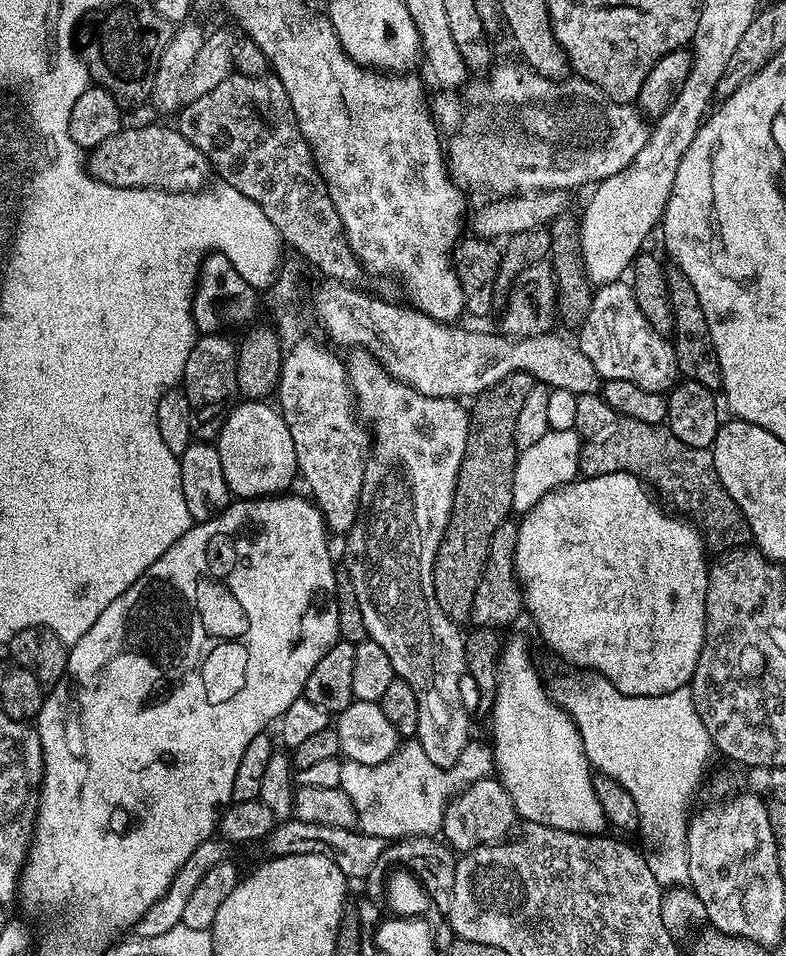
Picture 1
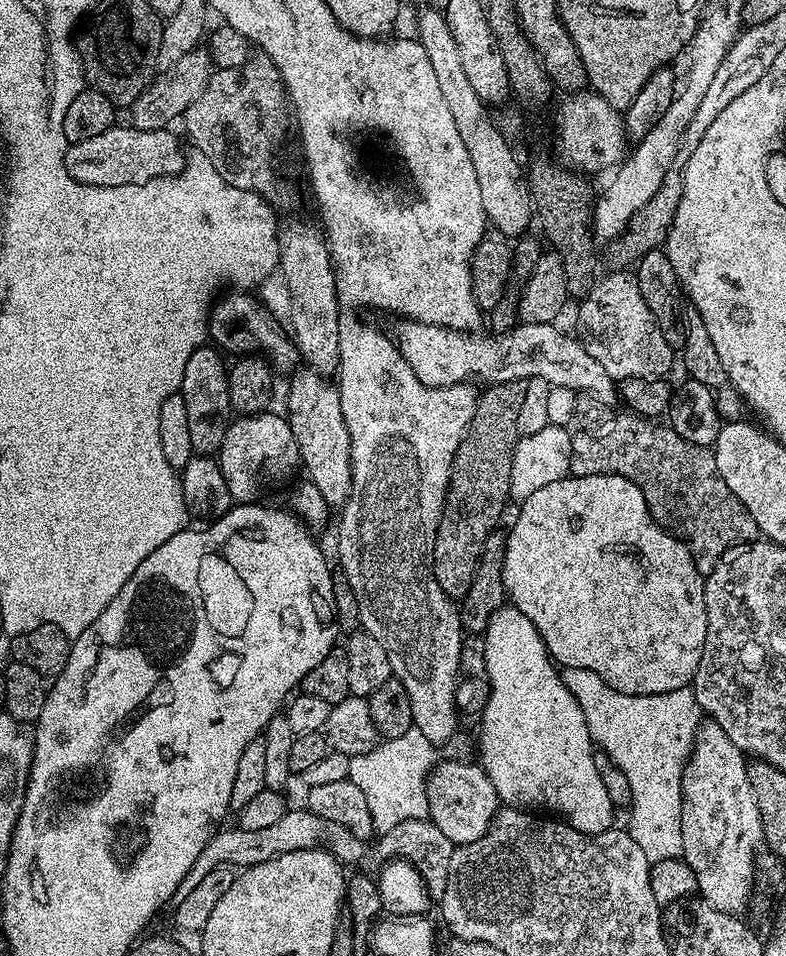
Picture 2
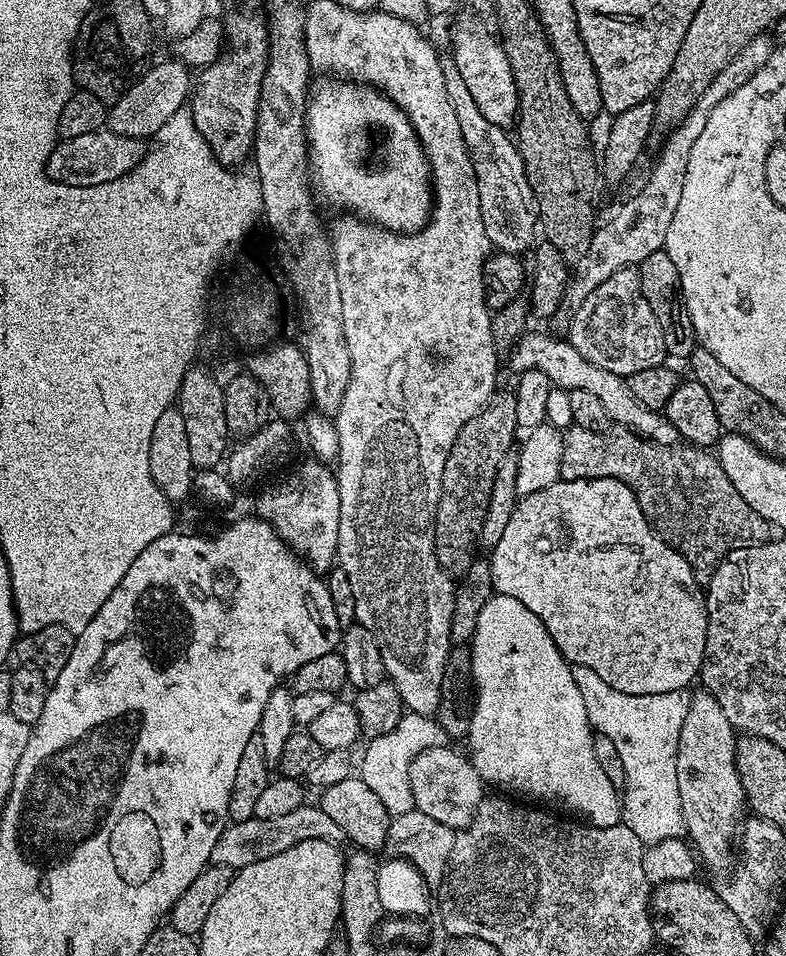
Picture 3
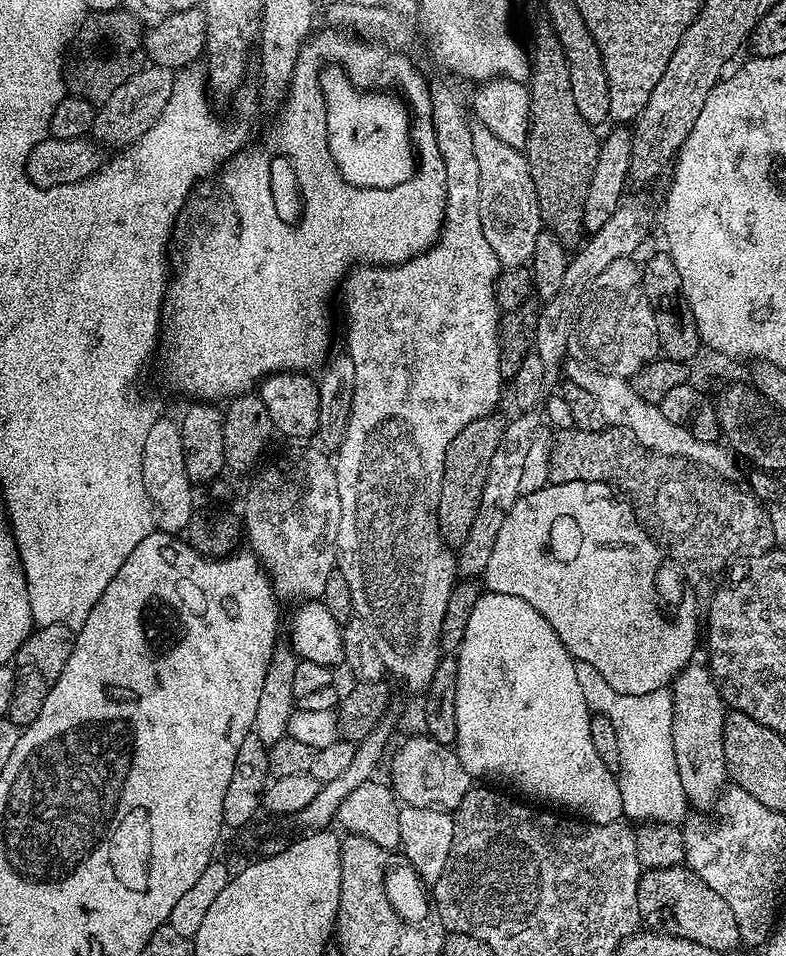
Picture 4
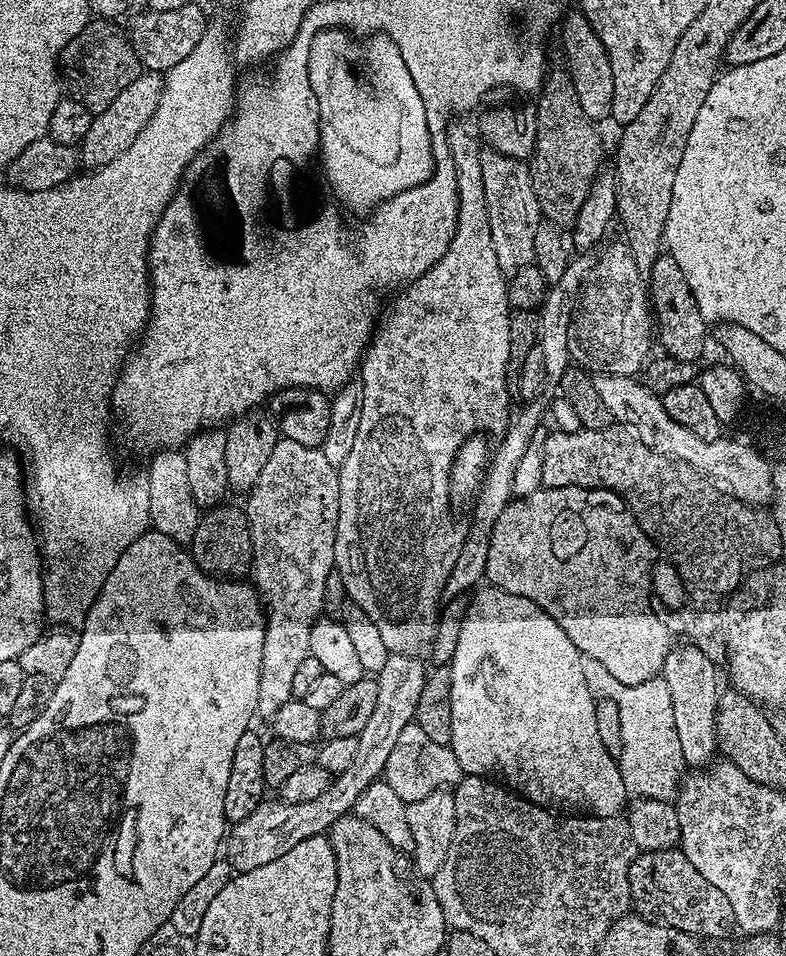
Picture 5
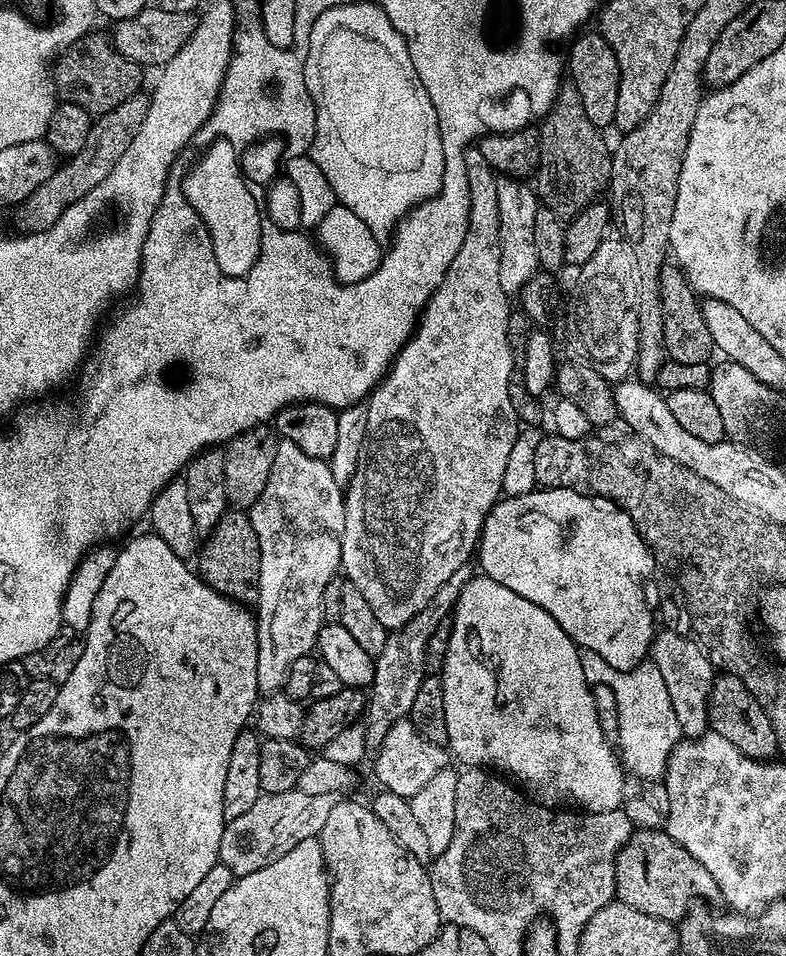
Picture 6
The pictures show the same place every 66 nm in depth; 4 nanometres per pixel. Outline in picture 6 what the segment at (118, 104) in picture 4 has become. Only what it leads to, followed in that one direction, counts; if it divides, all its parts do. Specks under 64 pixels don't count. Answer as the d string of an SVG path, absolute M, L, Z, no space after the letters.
M133 94L118 106L114 106L114 110L97 115L93 119L90 134L86 134L86 146L82 146L82 150L78 150L78 154L74 154L65 163L68 164L65 168L64 165L57 167L49 181L42 182L42 186L38 186L38 190L34 190L34 194L30 194L30 198L23 200L15 209L16 224L20 227L17 229L21 233L45 232L47 228L54 226L54 222L58 222L58 218L62 218L68 207L84 199L86 194L90 194L90 190L94 190L94 186L98 186L107 178L110 170L114 170L114 162L118 162L118 158L126 154L134 134L138 134L146 118L148 101L147 95Z

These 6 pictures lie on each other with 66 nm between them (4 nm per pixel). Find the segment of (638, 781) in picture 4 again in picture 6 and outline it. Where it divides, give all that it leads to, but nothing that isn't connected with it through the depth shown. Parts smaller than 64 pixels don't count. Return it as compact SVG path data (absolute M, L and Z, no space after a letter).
M580 649L582 674L589 685L605 684L614 690L618 698L618 755L627 771L632 772L637 781L660 782L668 765L674 746L679 744L682 733L674 706L670 706L670 693L666 691L666 681L662 673L651 662L639 664L629 672L614 670L610 662L598 658L594 650Z

